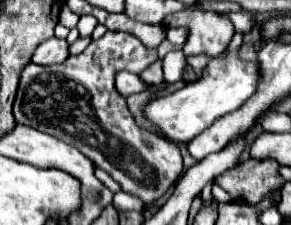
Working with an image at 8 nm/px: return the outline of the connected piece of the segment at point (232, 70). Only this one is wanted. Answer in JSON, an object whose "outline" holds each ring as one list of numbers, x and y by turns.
{"outline":[[235,33,233,41,223,51,223,55,209,59,209,63,203,69,203,75,197,81,187,83,183,89,163,95,147,105,145,115,155,123,157,133,169,137,171,141,191,141,209,125,213,125,219,117,237,111,257,91,261,79,261,67,257,61,243,61,239,57,241,45,243,35]]}

